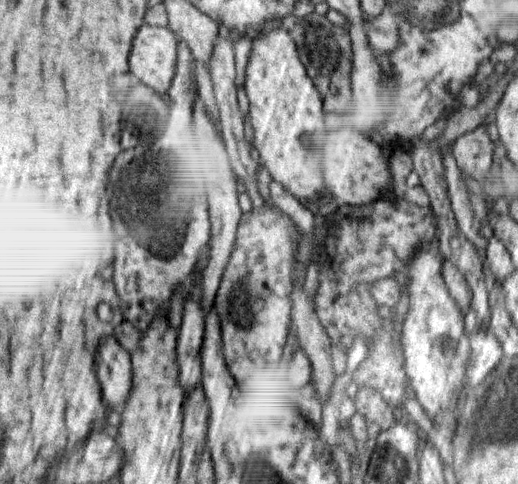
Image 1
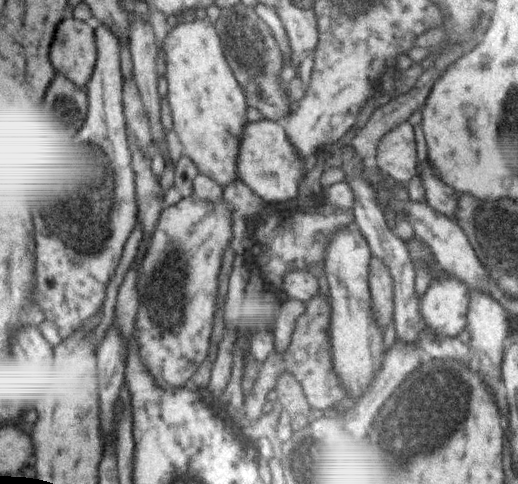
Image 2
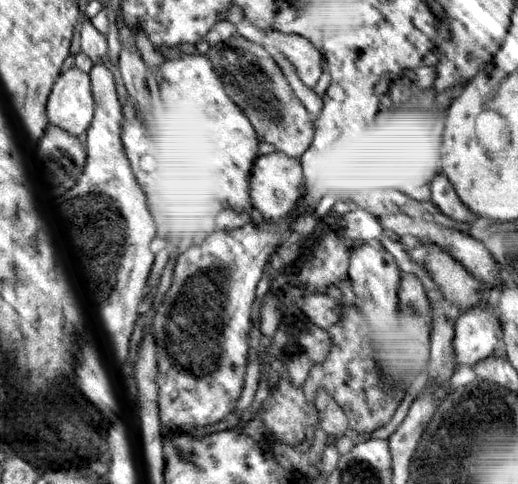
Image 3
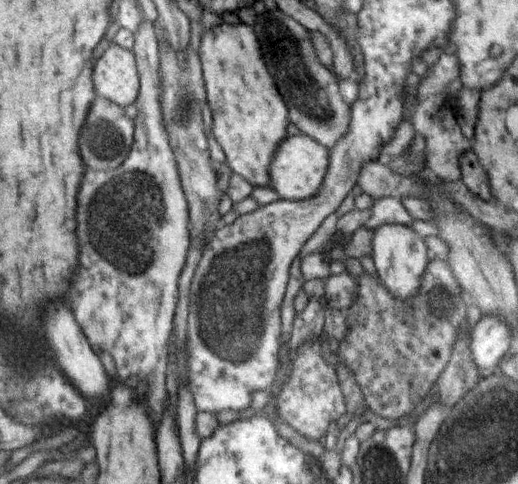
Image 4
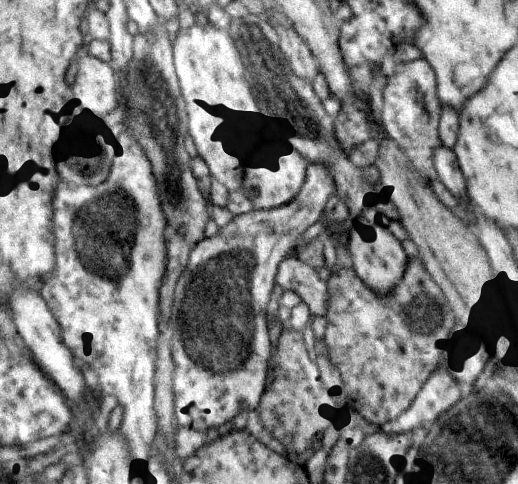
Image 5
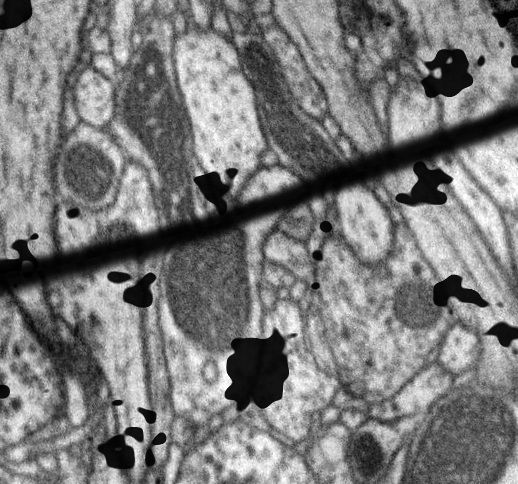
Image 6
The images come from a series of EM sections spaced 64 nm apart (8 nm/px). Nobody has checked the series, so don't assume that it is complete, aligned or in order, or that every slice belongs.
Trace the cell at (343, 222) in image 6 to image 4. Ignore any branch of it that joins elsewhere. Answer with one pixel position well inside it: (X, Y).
(400, 255)

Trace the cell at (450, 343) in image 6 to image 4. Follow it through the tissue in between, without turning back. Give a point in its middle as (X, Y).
(490, 338)

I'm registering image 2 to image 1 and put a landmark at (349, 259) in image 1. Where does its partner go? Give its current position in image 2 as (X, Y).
(274, 257)

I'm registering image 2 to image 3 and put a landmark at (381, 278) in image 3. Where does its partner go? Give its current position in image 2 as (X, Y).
(353, 252)

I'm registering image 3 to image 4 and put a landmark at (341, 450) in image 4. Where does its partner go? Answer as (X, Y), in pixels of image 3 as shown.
(320, 462)

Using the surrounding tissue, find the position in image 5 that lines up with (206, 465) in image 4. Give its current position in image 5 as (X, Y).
(194, 477)

